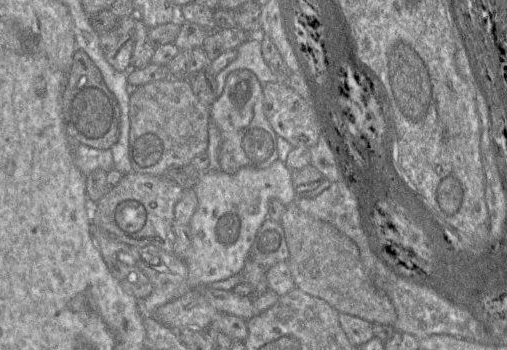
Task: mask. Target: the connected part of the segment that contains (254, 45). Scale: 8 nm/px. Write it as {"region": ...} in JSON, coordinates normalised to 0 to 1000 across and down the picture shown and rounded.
{"region":[[[493,103],[467,137],[467,163],[438,197],[426,217],[428,280],[438,269],[450,214],[465,200],[485,197],[499,206],[517,240],[546,234],[546,217],[523,180],[517,146],[513,103]]]}

